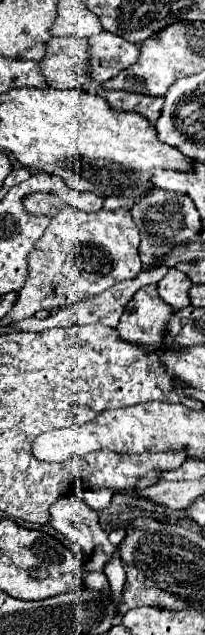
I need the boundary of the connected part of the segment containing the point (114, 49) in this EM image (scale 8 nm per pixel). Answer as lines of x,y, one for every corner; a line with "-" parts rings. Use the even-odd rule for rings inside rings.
101,32
87,40
91,44
89,76
97,84
107,82
109,78
117,76
121,70
133,66
141,56
137,44
125,42
121,36
113,36
109,32

